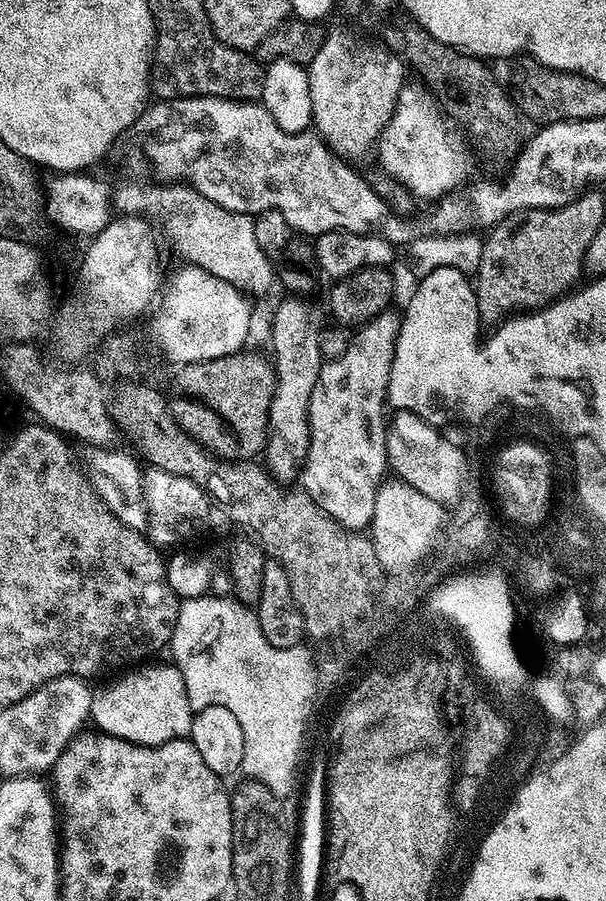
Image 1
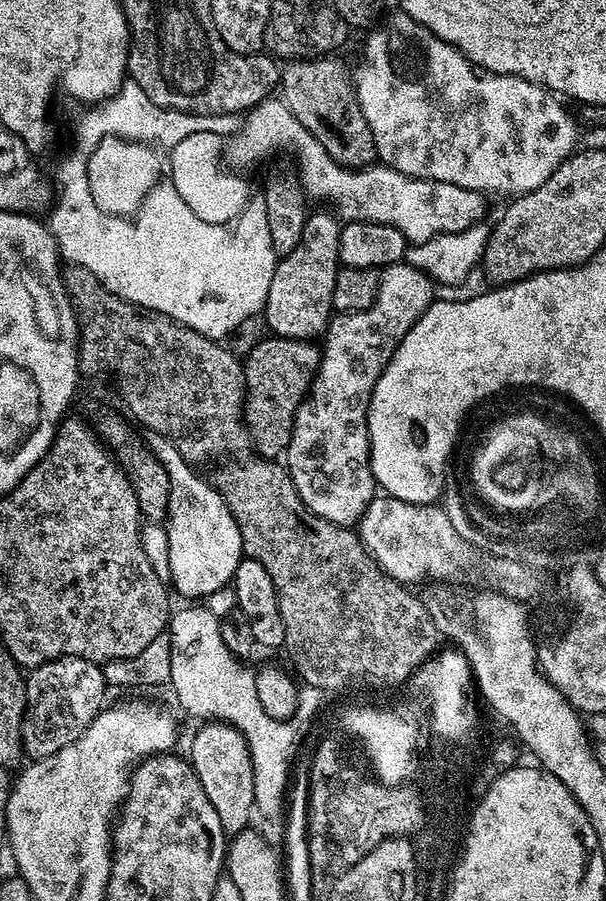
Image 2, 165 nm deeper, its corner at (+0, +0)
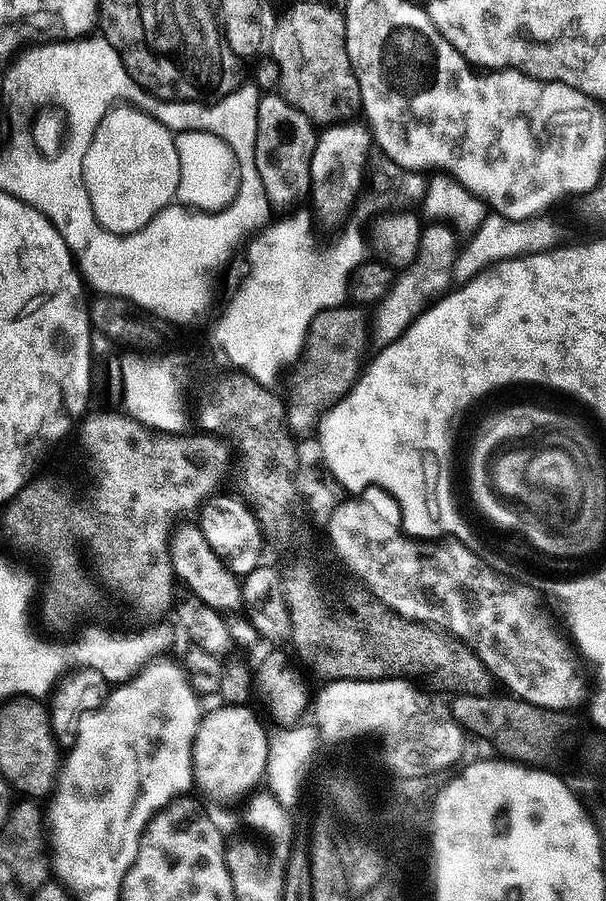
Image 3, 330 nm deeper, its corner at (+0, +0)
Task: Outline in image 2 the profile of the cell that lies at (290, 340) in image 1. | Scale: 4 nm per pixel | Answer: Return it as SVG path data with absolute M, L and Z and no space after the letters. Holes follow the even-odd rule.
M313 211L298 246L294 246L288 256L279 257L262 313L263 319L268 319L271 331L277 336L315 341L316 335L319 332L321 335L330 323L334 312L332 295L340 258L342 220L339 215L328 212Z

